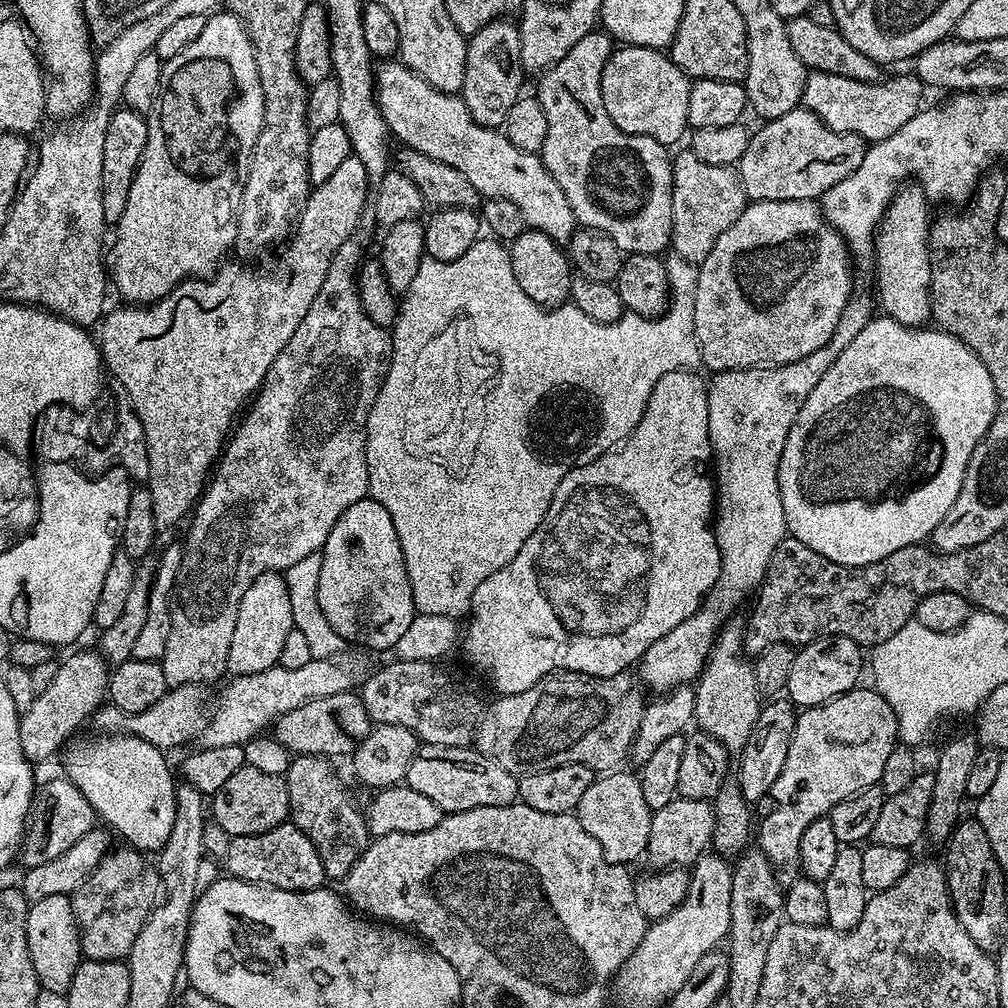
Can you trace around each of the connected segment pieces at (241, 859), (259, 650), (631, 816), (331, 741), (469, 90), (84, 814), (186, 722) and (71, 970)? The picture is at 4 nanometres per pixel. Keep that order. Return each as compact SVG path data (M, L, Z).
M290 822L279 824L262 834L233 836L227 843L224 864L228 868L225 869L227 875L234 876L237 880L291 892L309 892L325 883L322 858L318 858L314 842L310 842L310 838L306 838L306 834L302 834L302 830L298 830Z
M276 570L263 572L242 594L238 622L234 622L234 642L230 642L228 672L232 676L245 676L277 667L286 634L293 627L287 579Z
M612 770L607 774L600 774L595 777L590 786L590 790L586 790L586 794L582 794L582 802L578 802L574 815L578 818L578 822L582 822L582 830L586 830L586 834L590 834L590 838L594 838L594 842L598 842L598 846L602 846L602 854L606 854L606 858L615 864L631 865L631 860L636 860L645 855L650 842L650 822L652 821L652 811L650 806L646 806L646 800L642 798L642 786L639 779L635 775L632 776L625 770Z
M350 691L314 698L294 710L286 710L272 725L270 734L293 754L337 758L355 752L373 727L374 721L368 717L364 701L355 691Z
M501 18L491 20L482 30L478 30L468 40L466 50L466 78L462 89L462 99L464 105L470 110L472 120L478 122L484 128L503 129L506 118L510 114L510 106L519 100L522 95L520 89L520 76L522 69L520 66L520 29L515 23L511 24L511 19Z
M67 778L52 780L48 785L37 791L33 802L30 819L26 825L23 841L18 849L19 863L24 863L25 869L42 866L42 862L50 862L50 858L58 858L58 854L66 854L82 834L97 827L98 817L90 802Z
M187 684L178 688L169 688L166 695L158 698L150 710L142 712L123 712L111 706L101 706L94 713L94 721L108 734L127 734L137 736L161 750L176 748L187 740L195 741L204 731L206 708L204 712L205 689L198 684Z
M51 896L35 901L28 909L26 938L41 989L45 993L67 993L76 974L76 967L82 962L80 925L76 922L71 899L66 896Z

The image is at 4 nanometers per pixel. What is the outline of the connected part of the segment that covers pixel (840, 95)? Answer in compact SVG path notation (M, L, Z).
M812 72L804 87L802 104L830 130L849 132L861 136L866 142L885 140L890 138L890 134L894 134L894 130L902 130L902 126L906 126L906 122L910 122L910 118L921 111L920 99L926 93L925 85L915 75L907 75L863 84L825 72Z

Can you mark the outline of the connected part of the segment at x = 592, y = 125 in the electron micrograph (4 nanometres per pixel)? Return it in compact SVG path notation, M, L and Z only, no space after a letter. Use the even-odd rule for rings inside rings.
M607 32L586 33L570 50L539 77L538 99L546 110L546 142L542 159L546 170L562 186L570 210L574 210L581 229L609 236L624 254L655 256L669 247L672 238L672 162L669 149L649 136L626 134L614 126L602 102L602 70L614 51L614 41Z

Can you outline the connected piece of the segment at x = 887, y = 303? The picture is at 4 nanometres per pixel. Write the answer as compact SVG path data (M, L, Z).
M904 186L897 191L892 197L892 201L888 204L888 209L884 211L884 219L881 220L879 229L876 234L876 243L874 245L874 265L876 264L876 280L880 283L880 300L878 296L878 304L882 307L883 315L890 317L892 320L897 320L900 324L905 324L907 328L920 328L927 325L932 320L932 270L934 267L934 256L930 251L930 215L928 216L928 207L930 202L924 195L924 192L918 186Z

